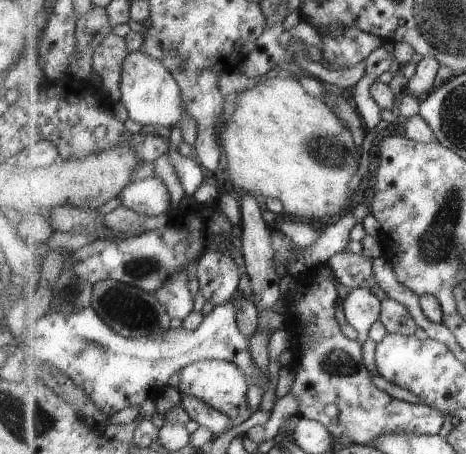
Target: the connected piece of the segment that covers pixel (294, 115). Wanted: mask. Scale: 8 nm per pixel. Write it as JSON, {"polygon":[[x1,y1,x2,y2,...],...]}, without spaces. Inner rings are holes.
{"polygon":[[269,75,261,78,261,82,252,90,245,90,244,96,238,105,238,110,235,112,235,117,231,121,223,122,225,130,222,134,222,142,226,147,227,154,229,156,229,172,231,180,235,187,244,189,246,192,253,193,257,196,261,196,262,199,267,197,278,198,282,201,285,207,285,212,289,216,306,218,309,220,320,219,325,220,327,216,343,216,345,212,349,212,352,207,357,204,357,193,359,189,355,191,355,188,351,186,353,184,353,178,357,176,359,168,361,168,361,157,363,156,355,138,353,138,353,132,348,128,345,121,343,121,331,106,323,99,311,96,305,86,301,84,299,77,293,78,285,75]]}

